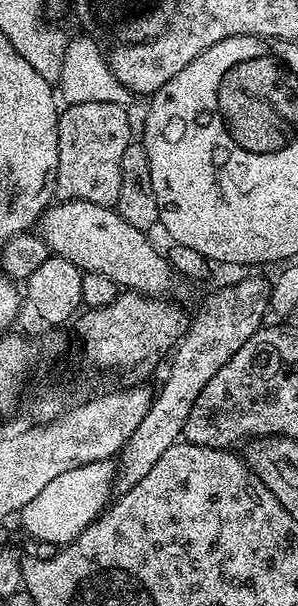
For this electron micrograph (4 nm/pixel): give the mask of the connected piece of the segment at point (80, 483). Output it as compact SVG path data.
M111 459L90 462L86 466L78 466L78 470L66 470L66 474L54 478L54 482L46 482L46 490L41 490L31 502L26 502L18 520L24 523L24 528L33 536L33 541L57 546L69 544L105 511L114 492L115 478L116 468Z

